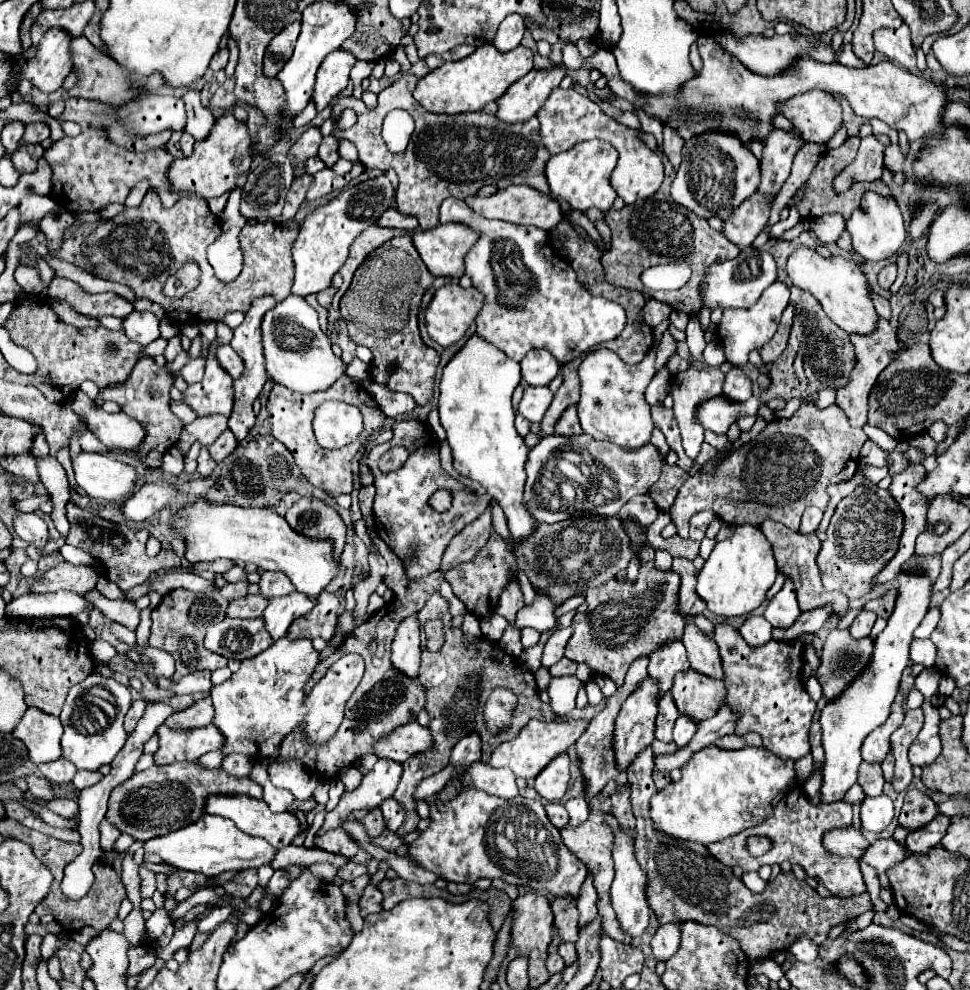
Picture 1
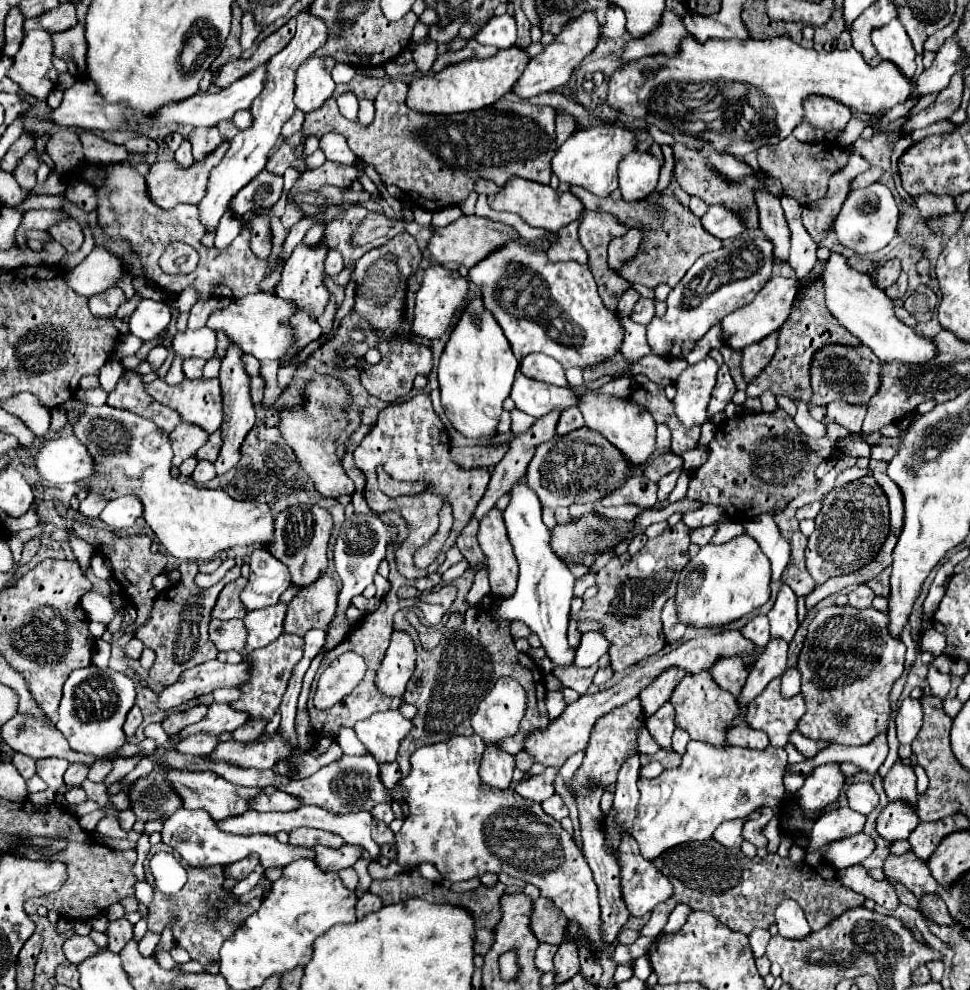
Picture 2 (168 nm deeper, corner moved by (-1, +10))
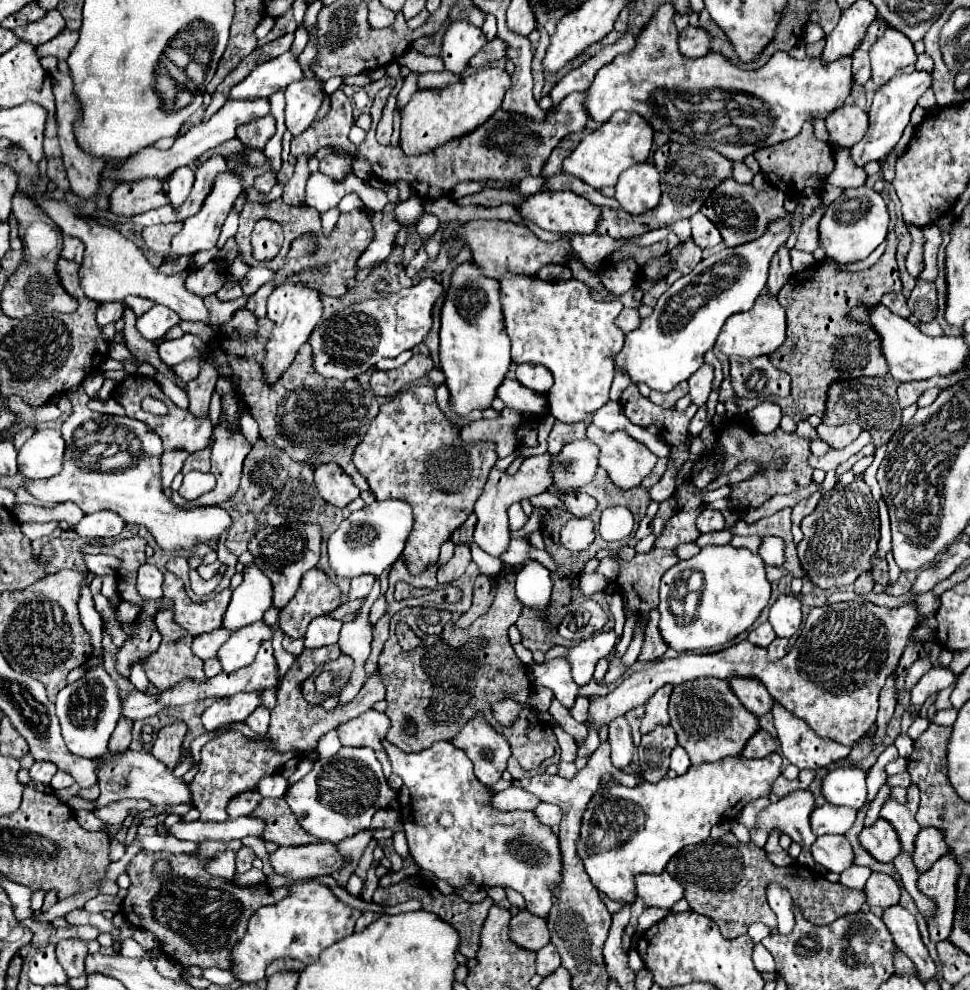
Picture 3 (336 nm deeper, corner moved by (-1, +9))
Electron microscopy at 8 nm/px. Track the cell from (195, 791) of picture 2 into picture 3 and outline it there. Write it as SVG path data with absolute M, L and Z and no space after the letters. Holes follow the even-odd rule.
M127 750L123 754L115 756L113 762L97 768L97 780L99 780L101 794L95 800L95 808L107 806L107 804L123 800L123 798L145 798L151 804L165 804L165 806L177 806L183 802L191 802L189 786L181 778L175 778L173 772L167 770L165 764L155 760L149 752Z

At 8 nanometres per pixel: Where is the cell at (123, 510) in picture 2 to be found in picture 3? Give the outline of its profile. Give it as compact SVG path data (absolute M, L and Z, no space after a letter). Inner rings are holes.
M103 510L103 512L95 512L95 514L83 516L81 522L77 526L73 526L73 532L79 538L105 540L105 538L119 536L123 526L125 526L125 522L121 520L121 516L117 516L115 512Z

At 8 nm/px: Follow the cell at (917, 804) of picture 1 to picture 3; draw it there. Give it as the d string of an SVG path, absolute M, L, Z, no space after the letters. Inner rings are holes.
M881 818L871 828L863 828L863 832L859 834L859 844L877 862L893 862L895 856L901 852L897 832Z

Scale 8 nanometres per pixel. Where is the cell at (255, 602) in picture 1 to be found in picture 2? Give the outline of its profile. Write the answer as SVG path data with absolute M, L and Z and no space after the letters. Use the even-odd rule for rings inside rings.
M239 577L221 591L217 605L213 609L213 615L211 615L213 619L243 619L247 615L245 607L241 607L241 599L239 599L241 591L245 589L245 583L247 583L247 579Z

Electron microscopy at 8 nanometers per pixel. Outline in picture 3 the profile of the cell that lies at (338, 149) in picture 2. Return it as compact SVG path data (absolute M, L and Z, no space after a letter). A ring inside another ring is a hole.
M329 154L321 160L319 164L319 172L341 180L345 176L345 172L351 170L351 156L341 156L341 154Z

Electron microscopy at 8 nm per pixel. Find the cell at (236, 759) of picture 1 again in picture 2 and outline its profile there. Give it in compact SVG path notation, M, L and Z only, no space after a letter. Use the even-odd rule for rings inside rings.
M249 719L245 725L241 725L235 733L233 733L233 739L239 741L239 743L249 743L249 741L257 741L257 737L263 733L265 729L265 721L257 721L257 719Z

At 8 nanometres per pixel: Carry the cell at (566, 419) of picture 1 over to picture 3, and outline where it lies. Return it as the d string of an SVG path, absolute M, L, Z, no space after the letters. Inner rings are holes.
M555 422L547 444L549 444L549 456L557 456L561 452L561 448L573 440L585 438L585 430L587 426L577 422L577 424L563 424L563 422Z

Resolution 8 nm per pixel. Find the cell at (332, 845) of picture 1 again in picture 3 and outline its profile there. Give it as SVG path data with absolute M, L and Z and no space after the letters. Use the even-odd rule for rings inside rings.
M261 798L257 808L249 816L261 816L265 820L265 842L275 842L277 846L301 846L317 842L299 824L283 798Z

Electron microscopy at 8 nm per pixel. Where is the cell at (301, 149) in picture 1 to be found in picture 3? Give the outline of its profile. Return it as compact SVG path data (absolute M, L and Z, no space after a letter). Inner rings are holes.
M265 172L265 174L261 174L261 176L255 178L253 188L255 188L257 192L261 192L261 194L269 194L269 190L275 186L275 182L277 182L275 174L273 174L273 172Z

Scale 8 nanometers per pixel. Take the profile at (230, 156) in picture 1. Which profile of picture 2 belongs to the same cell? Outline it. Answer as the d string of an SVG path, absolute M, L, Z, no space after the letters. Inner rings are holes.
M223 141L217 147L217 151L205 155L205 159L195 161L189 167L177 167L177 161L169 161L169 163L157 161L157 163L153 163L151 169L149 169L149 175L145 177L151 199L159 207L163 207L163 209L173 209L179 203L199 203L205 197L205 187L207 187L207 181L209 181L209 171L223 159L227 149L229 149L229 141Z

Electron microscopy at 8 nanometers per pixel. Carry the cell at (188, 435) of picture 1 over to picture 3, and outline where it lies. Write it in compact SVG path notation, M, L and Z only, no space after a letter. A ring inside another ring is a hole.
M173 450L173 452L165 452L161 456L161 488L163 490L167 490L171 486L173 476L181 472L187 456L189 454L185 450Z

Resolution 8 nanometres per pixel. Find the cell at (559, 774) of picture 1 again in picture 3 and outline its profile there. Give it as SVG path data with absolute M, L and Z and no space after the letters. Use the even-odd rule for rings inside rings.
M507 788L503 792L497 792L493 796L493 808L501 812L513 812L513 810L535 810L539 804L537 796L529 794L523 788Z

